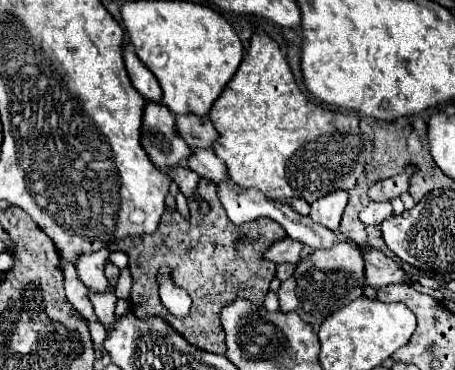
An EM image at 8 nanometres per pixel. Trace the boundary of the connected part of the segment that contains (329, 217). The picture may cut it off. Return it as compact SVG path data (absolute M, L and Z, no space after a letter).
M335 190L319 200L315 200L311 204L311 220L329 228L329 230L337 230L339 222L341 222L341 214L347 206L347 198L349 194L345 190Z

